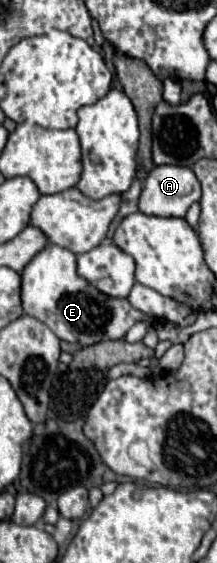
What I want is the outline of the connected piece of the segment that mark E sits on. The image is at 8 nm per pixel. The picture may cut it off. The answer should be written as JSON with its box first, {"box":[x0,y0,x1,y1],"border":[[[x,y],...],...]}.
{"box":[21,244,151,346],"border":[[[49,244],[21,272],[21,300],[25,314],[45,322],[61,340],[93,346],[103,340],[121,340],[137,322],[151,316],[135,310],[127,298],[109,298],[77,274],[77,256],[61,246]]]}

